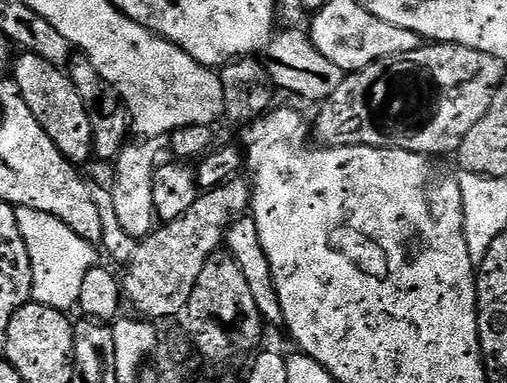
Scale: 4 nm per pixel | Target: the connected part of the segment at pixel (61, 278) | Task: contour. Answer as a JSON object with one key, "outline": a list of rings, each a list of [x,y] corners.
{"outline":[[[16,209],[18,227],[22,231],[22,239],[26,243],[26,251],[30,251],[30,267],[32,268],[32,301],[38,305],[72,311],[80,304],[82,283],[90,270],[97,268],[97,246],[86,239],[74,235],[62,219],[49,213],[33,209]]]}

